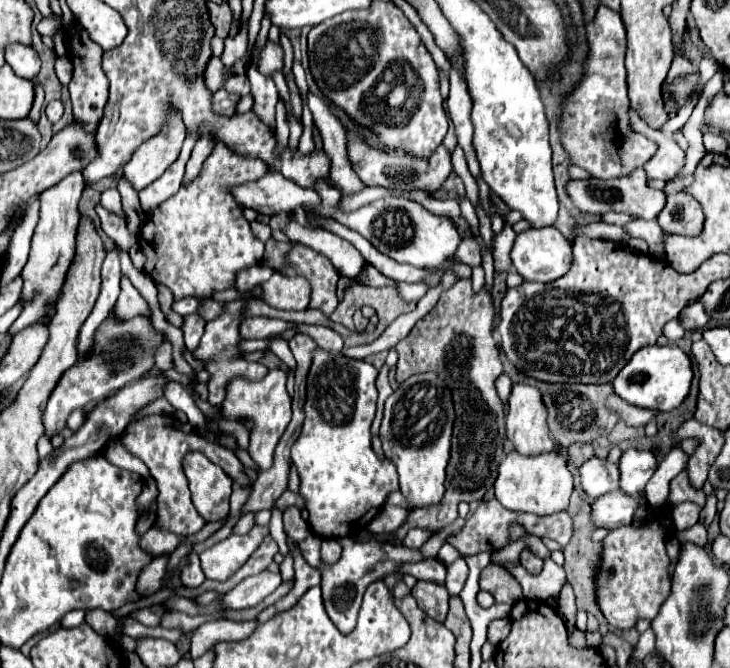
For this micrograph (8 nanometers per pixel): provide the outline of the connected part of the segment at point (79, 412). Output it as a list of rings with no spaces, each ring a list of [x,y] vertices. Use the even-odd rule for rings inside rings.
[[[88,405],[88,407],[84,407],[84,409],[76,409],[76,411],[68,417],[68,421],[66,421],[66,429],[72,429],[72,431],[74,431],[74,429],[78,429],[78,427],[82,425],[82,421],[84,421],[82,417],[84,417],[90,409],[92,409],[90,405]]]

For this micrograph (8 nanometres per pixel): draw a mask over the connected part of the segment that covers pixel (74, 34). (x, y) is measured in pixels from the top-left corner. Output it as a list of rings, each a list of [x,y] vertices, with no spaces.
[[[62,15],[44,17],[38,23],[38,33],[40,35],[50,35],[50,37],[54,37],[56,33],[60,33],[60,35],[66,37],[66,43],[68,43],[68,59],[74,65],[72,81],[68,85],[70,97],[72,97],[72,107],[74,107],[74,119],[78,123],[82,123],[82,129],[84,131],[90,131],[94,135],[96,129],[98,129],[98,125],[100,125],[100,121],[102,121],[102,117],[104,117],[102,111],[104,111],[104,107],[108,103],[108,79],[106,79],[101,65],[103,49],[90,39],[90,35],[86,35],[86,31],[82,31],[82,25],[80,23],[74,21],[70,25],[64,25]]]

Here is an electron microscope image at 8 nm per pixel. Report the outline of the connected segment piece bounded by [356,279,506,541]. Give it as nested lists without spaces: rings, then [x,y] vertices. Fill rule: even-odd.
[[[456,281],[450,289],[442,291],[438,303],[430,313],[426,313],[412,331],[394,345],[398,353],[396,365],[396,381],[402,383],[410,375],[432,371],[436,373],[452,391],[452,401],[456,409],[454,433],[452,433],[452,453],[450,463],[446,467],[446,493],[440,505],[414,509],[406,517],[406,521],[394,533],[372,533],[368,529],[356,535],[356,541],[390,541],[402,539],[406,531],[414,527],[424,529],[442,529],[458,519],[458,503],[460,501],[480,501],[484,493],[492,487],[496,479],[496,471],[500,461],[504,459],[504,405],[494,389],[494,381],[504,367],[500,363],[500,355],[496,349],[496,341],[492,337],[492,297],[486,289],[480,293],[472,291],[470,281]],[[486,457],[486,469],[482,475],[476,475],[478,461]],[[474,485],[474,487],[464,487]]]

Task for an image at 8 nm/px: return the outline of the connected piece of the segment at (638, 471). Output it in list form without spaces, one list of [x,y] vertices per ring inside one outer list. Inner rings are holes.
[[[628,449],[622,453],[618,469],[620,469],[620,491],[626,495],[638,495],[648,479],[656,471],[656,457],[644,449]]]

